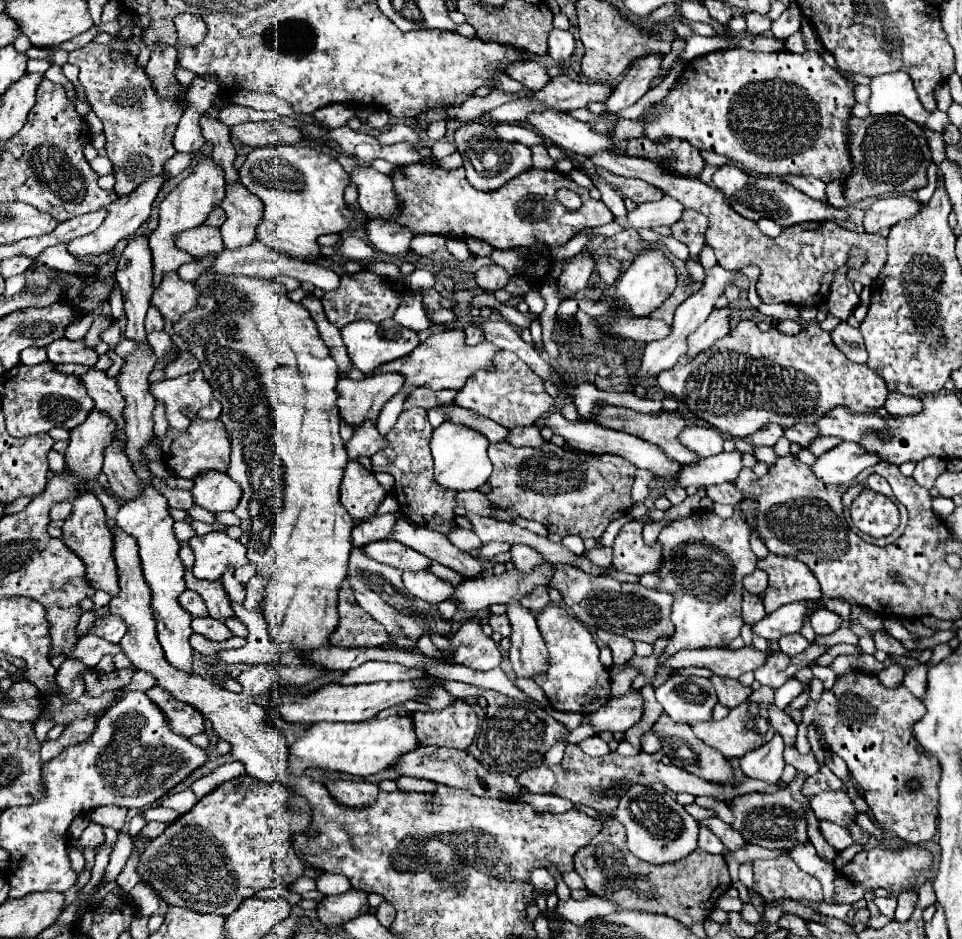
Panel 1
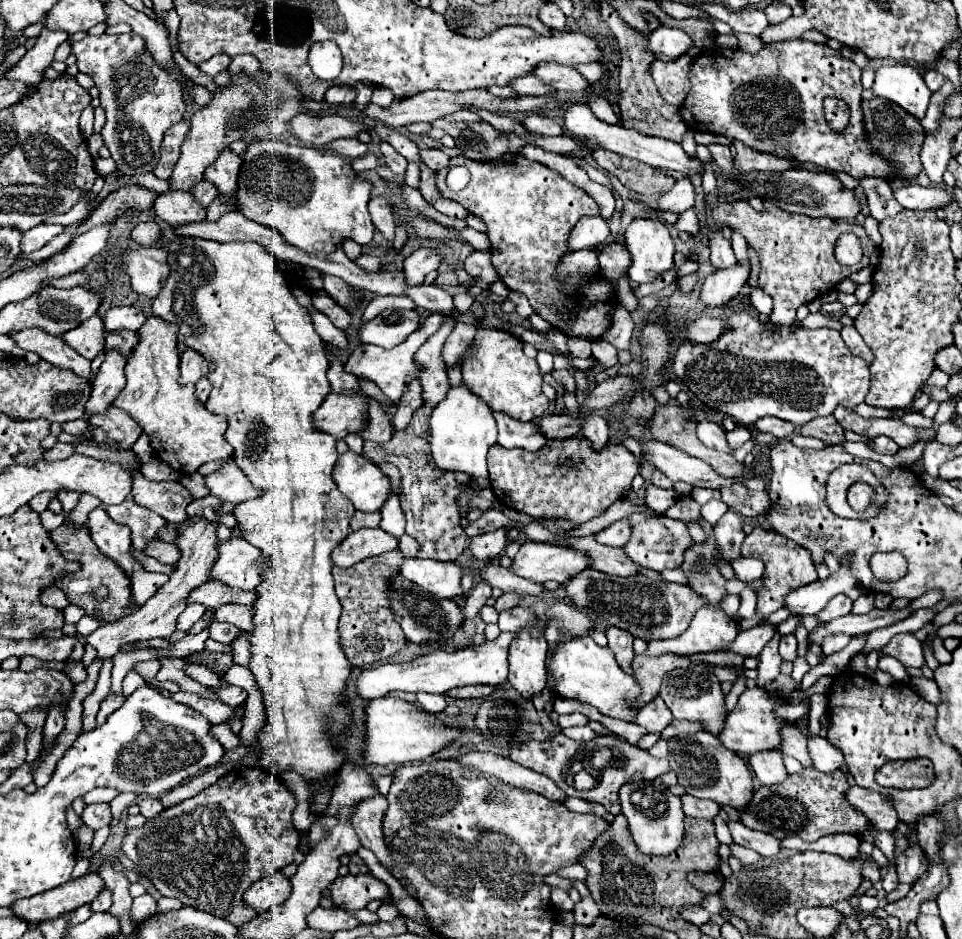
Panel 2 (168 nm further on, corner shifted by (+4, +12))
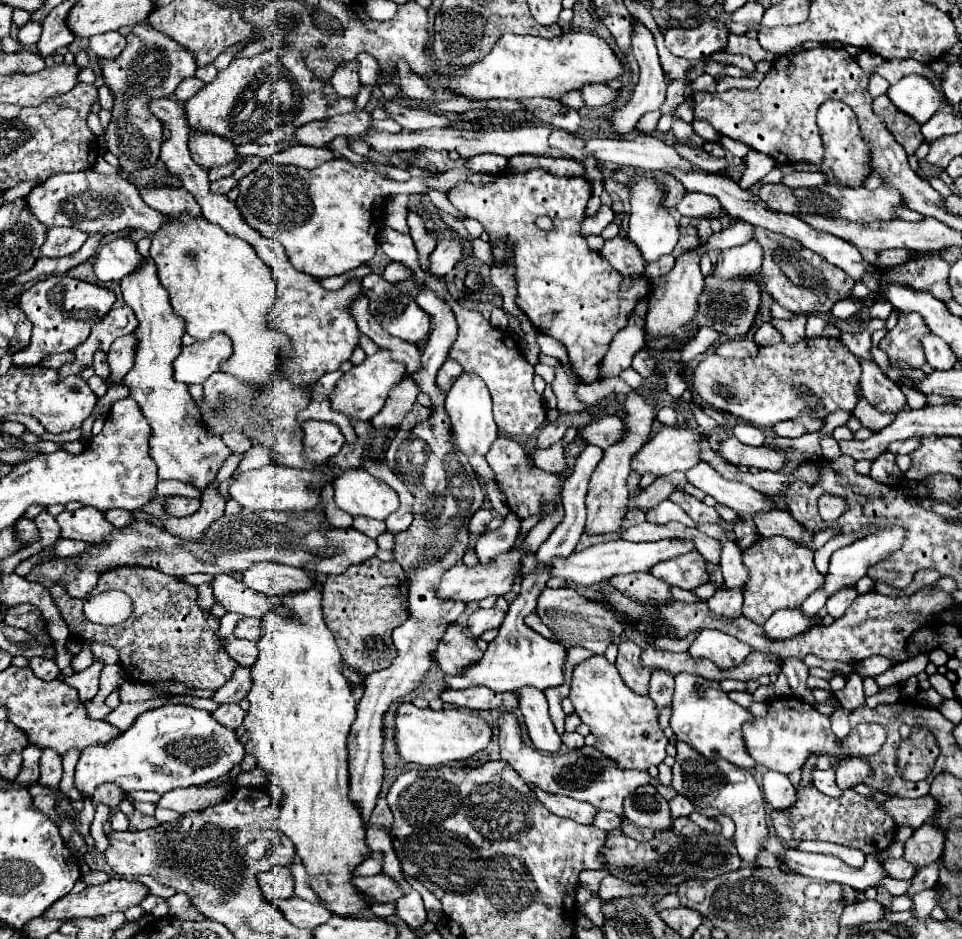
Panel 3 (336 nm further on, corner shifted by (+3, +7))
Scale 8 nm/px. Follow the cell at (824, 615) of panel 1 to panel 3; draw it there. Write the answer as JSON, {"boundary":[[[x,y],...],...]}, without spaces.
{"boundary":[[[850,587],[850,589],[840,589],[840,591],[836,591],[834,595],[830,595],[830,599],[826,601],[826,609],[828,609],[828,613],[832,615],[832,617],[842,617],[844,615],[844,611],[852,605],[852,601],[858,597],[858,593],[856,593],[856,589],[854,587]]]}

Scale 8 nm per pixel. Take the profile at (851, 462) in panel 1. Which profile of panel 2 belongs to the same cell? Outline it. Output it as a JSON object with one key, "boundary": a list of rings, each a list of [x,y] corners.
{"boundary":[[[875,436],[875,438],[867,438],[867,446],[873,450],[873,452],[879,452],[879,454],[897,454],[899,446],[887,438],[887,436]]]}

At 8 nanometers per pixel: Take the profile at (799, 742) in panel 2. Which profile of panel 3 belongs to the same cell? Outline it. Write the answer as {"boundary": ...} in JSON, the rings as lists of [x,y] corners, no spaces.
{"boundary":[[[814,769],[812,777],[814,777],[814,787],[816,787],[818,791],[822,791],[822,793],[828,795],[828,797],[840,797],[842,789],[836,785],[834,769],[832,769],[832,771],[818,771],[818,769]]]}

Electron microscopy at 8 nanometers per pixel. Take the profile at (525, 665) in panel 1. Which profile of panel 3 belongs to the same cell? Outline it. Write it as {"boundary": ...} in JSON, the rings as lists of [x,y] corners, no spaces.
{"boundary":[[[522,687],[518,689],[518,695],[520,695],[520,711],[524,715],[528,735],[534,747],[544,753],[558,753],[562,747],[562,741],[550,721],[544,693],[536,687]]]}

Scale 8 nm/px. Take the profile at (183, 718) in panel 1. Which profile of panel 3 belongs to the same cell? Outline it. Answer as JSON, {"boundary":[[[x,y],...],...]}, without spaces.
{"boundary":[[[220,705],[214,713],[214,719],[230,729],[238,729],[246,717],[246,711],[240,705]]]}

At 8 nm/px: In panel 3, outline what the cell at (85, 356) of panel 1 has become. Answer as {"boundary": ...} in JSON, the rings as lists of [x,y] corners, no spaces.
{"boundary":[[[98,351],[98,353],[94,355],[94,371],[96,371],[96,375],[98,375],[100,379],[104,379],[106,385],[110,385],[110,381],[108,381],[108,373],[110,373],[110,369],[108,369],[106,355],[104,355],[102,351]]]}

